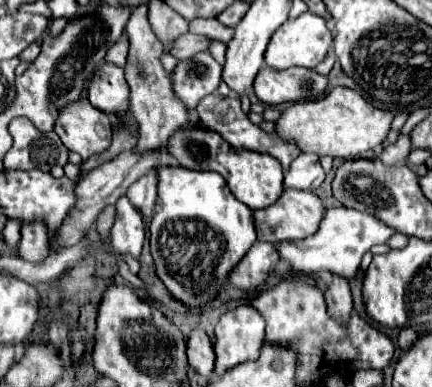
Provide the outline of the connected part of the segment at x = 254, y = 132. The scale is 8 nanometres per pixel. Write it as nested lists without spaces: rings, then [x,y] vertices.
[[[209,94],[207,98],[203,98],[203,102],[199,102],[197,106],[197,114],[199,114],[199,124],[201,128],[207,128],[211,132],[217,132],[223,136],[223,140],[227,140],[231,146],[243,146],[247,150],[255,150],[261,154],[269,154],[273,158],[277,158],[283,166],[283,170],[287,170],[287,166],[293,162],[295,156],[299,156],[299,150],[287,142],[281,142],[279,138],[275,138],[275,134],[267,134],[263,132],[259,126],[255,126],[247,114],[241,110],[239,106],[239,98],[235,96],[219,96],[219,94]]]

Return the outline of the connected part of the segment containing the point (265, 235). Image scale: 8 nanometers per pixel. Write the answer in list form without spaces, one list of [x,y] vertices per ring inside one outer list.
[[[285,190],[283,196],[275,202],[275,206],[255,210],[255,228],[257,228],[257,238],[261,242],[269,244],[279,244],[279,242],[291,242],[291,240],[303,240],[309,234],[315,234],[319,228],[319,222],[323,220],[325,208],[323,202],[317,194],[313,192],[303,192],[303,190]]]

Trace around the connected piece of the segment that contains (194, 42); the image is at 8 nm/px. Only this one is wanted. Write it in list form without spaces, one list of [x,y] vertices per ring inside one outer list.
[[[181,34],[173,46],[169,48],[169,54],[173,54],[177,60],[183,60],[183,58],[191,58],[193,54],[201,52],[201,50],[207,50],[209,48],[209,40],[205,36],[197,36],[197,34]]]

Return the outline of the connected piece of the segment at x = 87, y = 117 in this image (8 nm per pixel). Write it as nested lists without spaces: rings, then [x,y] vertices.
[[[81,98],[61,110],[55,132],[71,152],[77,152],[83,160],[89,160],[91,156],[109,148],[111,116],[93,108],[89,100]]]

